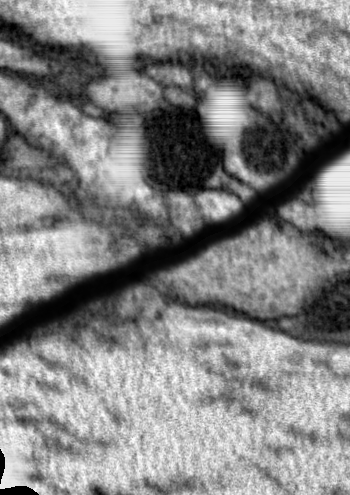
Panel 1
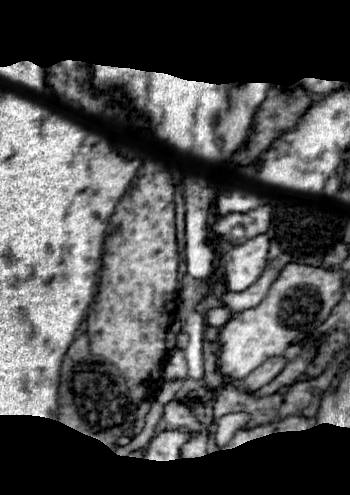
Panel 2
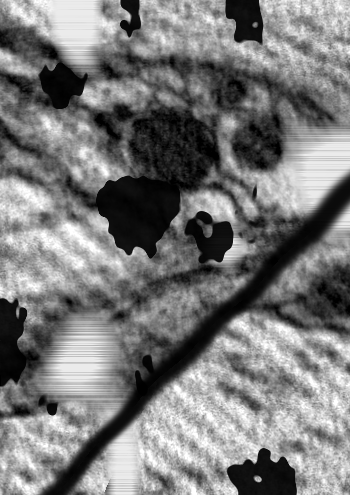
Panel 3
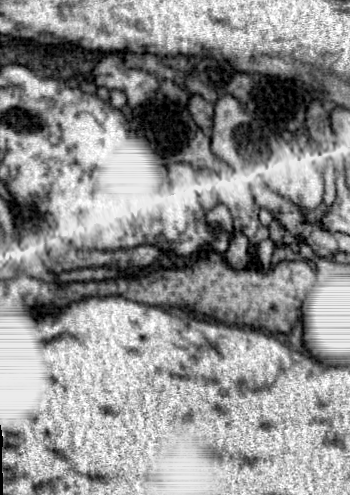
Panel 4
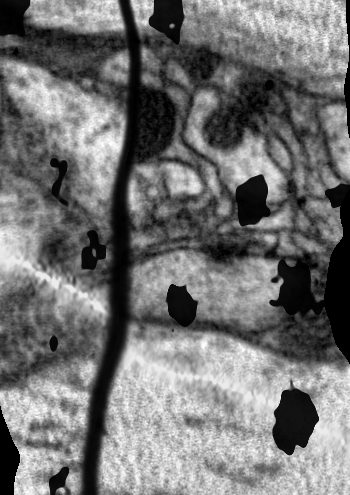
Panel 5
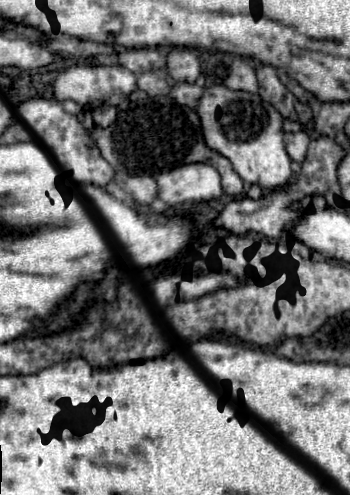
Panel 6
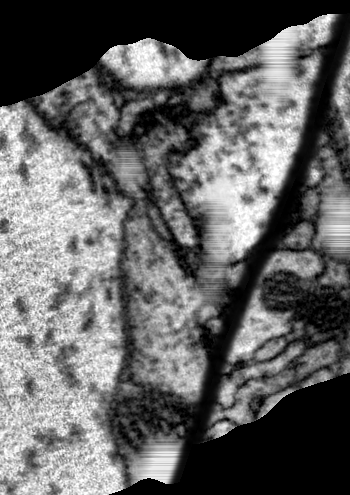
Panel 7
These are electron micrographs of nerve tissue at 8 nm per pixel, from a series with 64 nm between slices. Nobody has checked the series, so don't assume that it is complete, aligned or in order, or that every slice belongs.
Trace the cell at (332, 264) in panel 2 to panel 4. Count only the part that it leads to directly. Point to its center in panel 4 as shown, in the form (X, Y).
(202, 111)

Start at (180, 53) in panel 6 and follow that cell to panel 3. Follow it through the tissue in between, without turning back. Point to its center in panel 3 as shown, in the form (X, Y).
(197, 91)

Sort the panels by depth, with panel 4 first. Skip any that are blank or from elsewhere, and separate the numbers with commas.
4, 7, 5, 2, 1, 3, 6

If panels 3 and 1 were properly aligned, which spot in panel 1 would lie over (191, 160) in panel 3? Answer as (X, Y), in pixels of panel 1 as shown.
(197, 158)

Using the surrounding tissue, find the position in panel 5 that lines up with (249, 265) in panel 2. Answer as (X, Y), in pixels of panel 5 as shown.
(180, 177)

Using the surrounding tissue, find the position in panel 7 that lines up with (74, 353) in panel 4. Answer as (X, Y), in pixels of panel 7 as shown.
(56, 172)

